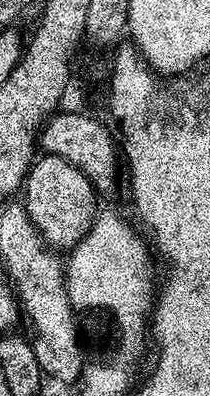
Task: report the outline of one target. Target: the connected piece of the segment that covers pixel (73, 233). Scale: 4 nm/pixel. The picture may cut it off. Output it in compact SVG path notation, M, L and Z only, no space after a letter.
M40 155L33 160L22 186L24 210L44 236L44 242L57 251L71 251L84 238L86 231L90 231L98 212L96 200L98 194L90 179L86 179L74 163L66 163L66 159L51 155Z

